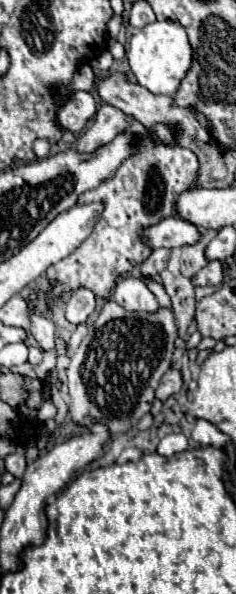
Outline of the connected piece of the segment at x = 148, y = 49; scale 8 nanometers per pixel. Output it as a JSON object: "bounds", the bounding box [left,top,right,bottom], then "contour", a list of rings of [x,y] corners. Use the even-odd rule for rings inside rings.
{"bounds":[128,22,192,96],"contour":[[[152,22],[132,36],[128,44],[128,62],[140,86],[148,88],[152,94],[172,96],[188,72],[188,66],[192,64],[192,48],[184,28],[178,22]]]}

